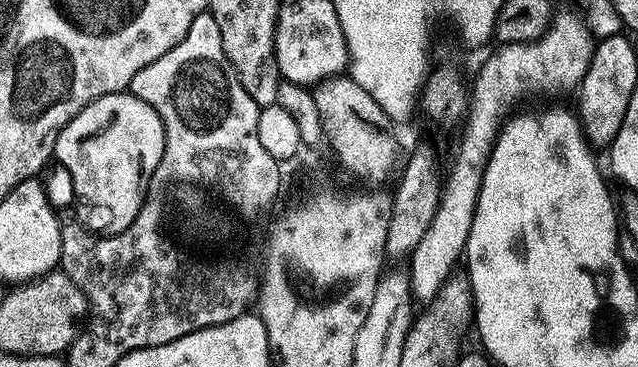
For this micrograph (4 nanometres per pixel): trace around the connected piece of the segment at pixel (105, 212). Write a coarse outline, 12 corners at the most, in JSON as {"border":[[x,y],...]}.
{"border":[[130,91],[59,132],[78,223],[116,236],[163,157],[163,123]]}

